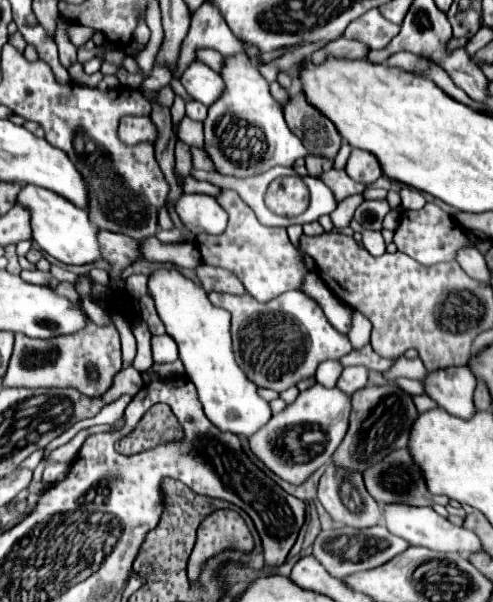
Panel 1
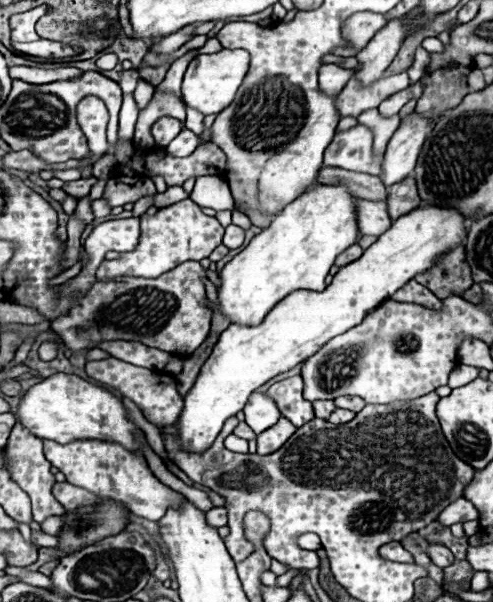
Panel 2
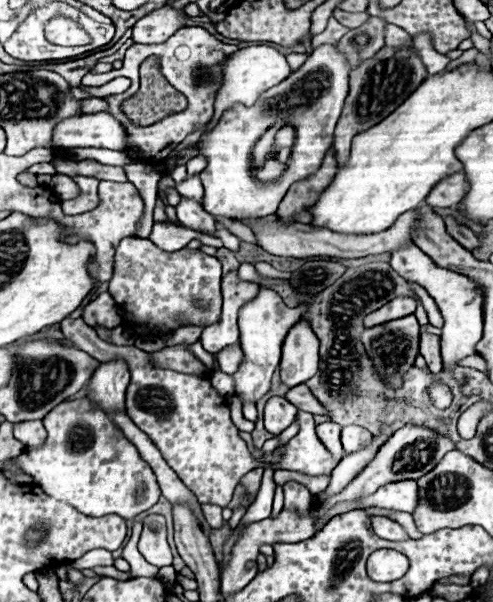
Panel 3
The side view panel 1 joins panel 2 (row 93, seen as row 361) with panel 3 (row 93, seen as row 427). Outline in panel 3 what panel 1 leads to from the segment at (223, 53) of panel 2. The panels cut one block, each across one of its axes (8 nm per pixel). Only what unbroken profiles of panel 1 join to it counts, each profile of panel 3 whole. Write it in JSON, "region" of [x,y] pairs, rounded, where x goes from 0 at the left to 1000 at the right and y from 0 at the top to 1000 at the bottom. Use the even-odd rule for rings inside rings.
{"region":[[[503,76],[491,80],[475,90],[467,90],[450,106],[450,140],[438,153],[438,166],[434,166],[434,189],[438,196],[450,193],[450,186],[467,183],[475,173],[495,173],[495,176],[511,176],[531,153],[540,153],[544,146],[568,140],[572,133],[580,133],[588,126],[588,110],[580,106],[580,96],[552,76]]]}

